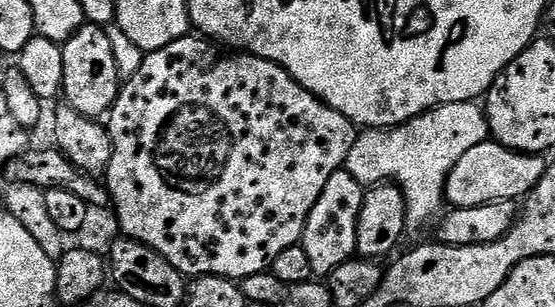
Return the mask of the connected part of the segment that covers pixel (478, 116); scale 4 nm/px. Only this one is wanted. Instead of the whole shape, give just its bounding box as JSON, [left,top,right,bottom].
[345,102,490,228]

